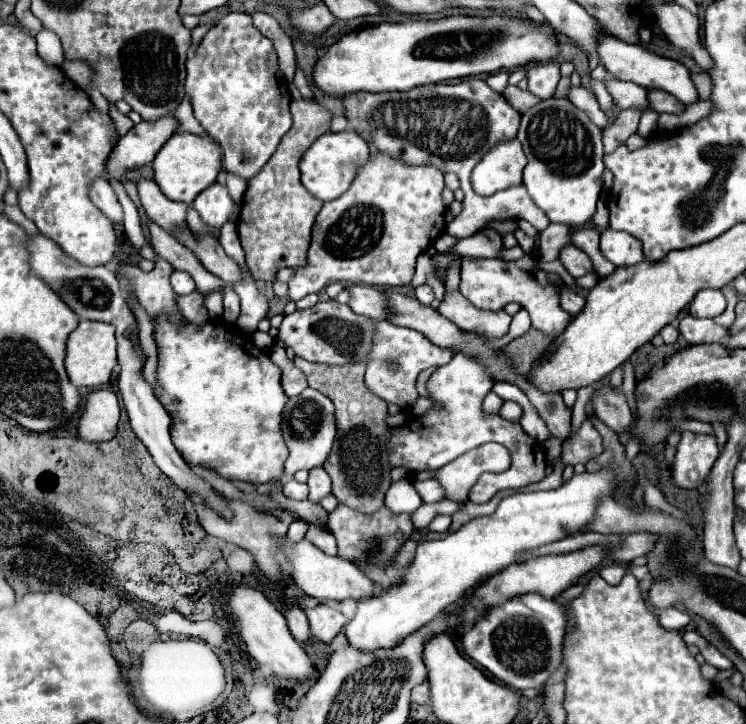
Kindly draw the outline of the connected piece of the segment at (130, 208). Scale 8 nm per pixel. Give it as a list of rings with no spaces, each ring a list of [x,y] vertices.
[[[110,182],[122,208],[124,208],[124,234],[128,238],[128,242],[140,250],[142,246],[146,246],[146,238],[144,238],[144,232],[142,232],[142,222],[140,222],[140,212],[138,208],[134,206],[134,202],[128,198],[126,190],[124,190],[124,184],[122,182]]]

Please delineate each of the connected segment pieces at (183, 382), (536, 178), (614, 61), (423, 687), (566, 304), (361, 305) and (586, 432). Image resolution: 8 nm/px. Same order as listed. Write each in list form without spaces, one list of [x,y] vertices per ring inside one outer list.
[[[166,314],[156,316],[154,334],[158,348],[156,384],[160,404],[172,418],[170,436],[180,456],[194,466],[214,470],[224,480],[240,480],[252,484],[264,484],[282,476],[288,448],[280,430],[282,410],[288,396],[282,390],[280,368],[270,360],[268,352],[258,348],[250,336],[240,332],[234,324],[222,320],[206,320],[204,324],[194,322],[172,322]]]
[[[548,98],[522,114],[518,140],[528,158],[524,186],[550,222],[582,228],[590,222],[602,190],[602,130],[568,98]]]
[[[606,34],[600,38],[600,46],[598,46],[598,54],[600,54],[600,64],[606,66],[606,70],[618,78],[618,80],[628,80],[628,82],[636,82],[638,86],[644,86],[646,90],[664,90],[672,96],[676,96],[682,104],[694,104],[698,102],[698,90],[690,78],[690,72],[686,70],[684,64],[670,60],[670,58],[662,58],[646,48],[642,48],[640,44],[626,44],[620,38]]]
[[[422,682],[420,686],[414,686],[414,688],[412,688],[412,694],[410,694],[410,700],[416,702],[416,704],[428,704],[428,700],[430,700],[428,684]]]
[[[547,273],[548,278],[554,286],[556,286],[556,290],[558,290],[558,296],[560,296],[560,306],[566,310],[566,312],[570,312],[572,316],[576,316],[582,308],[584,308],[584,302],[586,302],[586,298],[584,296],[580,296],[580,294],[576,294],[576,292],[572,292],[570,288],[566,288],[564,284],[562,284],[562,280],[560,280],[560,276],[558,274]]]
[[[348,286],[350,292],[350,302],[348,306],[362,316],[374,318],[374,320],[384,320],[388,314],[388,304],[384,294],[374,288],[374,286]]]
[[[586,418],[582,428],[578,430],[578,434],[568,438],[566,442],[562,442],[562,460],[564,460],[564,464],[570,464],[570,466],[586,464],[588,460],[592,460],[594,456],[600,454],[598,450],[602,450],[600,434],[596,432],[596,428]]]

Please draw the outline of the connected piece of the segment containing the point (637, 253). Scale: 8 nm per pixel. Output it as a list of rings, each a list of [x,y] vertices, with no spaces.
[[[610,228],[600,236],[600,252],[616,266],[630,266],[644,260],[642,246],[634,236]]]

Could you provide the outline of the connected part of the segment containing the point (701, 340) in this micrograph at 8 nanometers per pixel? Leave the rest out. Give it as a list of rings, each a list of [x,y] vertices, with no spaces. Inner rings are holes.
[[[684,316],[678,330],[688,344],[712,344],[722,342],[728,336],[728,330],[714,320],[700,320],[692,316]]]

